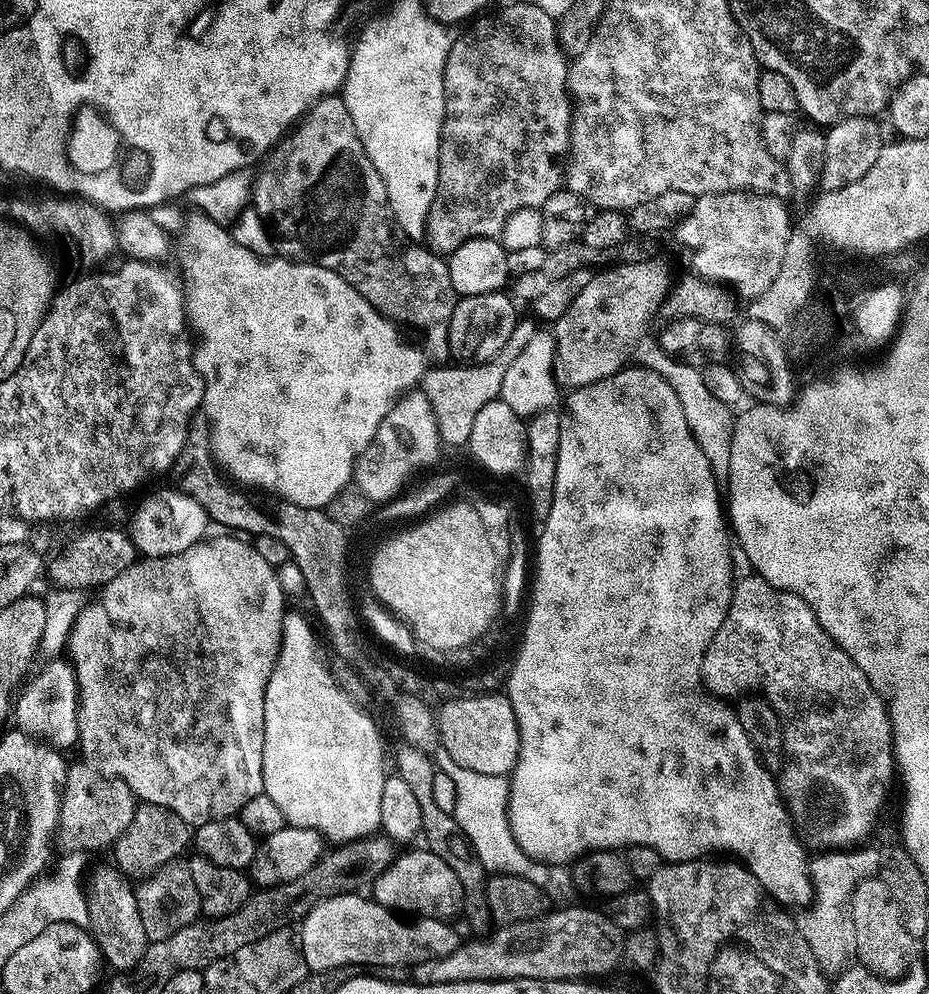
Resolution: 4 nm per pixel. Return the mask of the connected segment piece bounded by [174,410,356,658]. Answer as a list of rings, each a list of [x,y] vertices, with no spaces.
[[[203,410],[192,415],[192,421],[188,423],[188,433],[184,449],[174,465],[175,471],[180,471],[179,491],[190,494],[202,510],[206,510],[209,521],[213,525],[221,524],[221,529],[231,530],[236,534],[252,536],[276,536],[282,538],[290,548],[288,550],[290,560],[298,566],[305,578],[307,588],[306,596],[312,599],[324,628],[328,631],[328,640],[332,648],[337,652],[337,657],[354,655],[354,640],[356,639],[356,624],[353,623],[352,611],[347,609],[347,600],[343,596],[343,550],[350,539],[349,533],[338,522],[334,522],[332,516],[316,518],[312,522],[311,532],[304,532],[296,528],[288,529],[286,525],[278,524],[272,517],[267,516],[258,508],[248,496],[239,492],[239,487],[230,483],[215,456],[212,454],[212,426],[208,421],[208,415]]]

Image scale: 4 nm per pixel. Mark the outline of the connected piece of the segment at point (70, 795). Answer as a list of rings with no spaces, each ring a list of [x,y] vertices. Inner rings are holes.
[[[73,763],[68,770],[68,778],[62,792],[60,804],[60,823],[58,834],[65,849],[91,854],[95,848],[111,849],[116,840],[132,822],[138,807],[135,794],[126,782],[114,780],[95,767]]]

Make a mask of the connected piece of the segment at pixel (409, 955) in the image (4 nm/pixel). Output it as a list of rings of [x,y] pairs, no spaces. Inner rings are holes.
[[[351,892],[341,896],[331,896],[325,900],[319,900],[299,921],[298,947],[301,955],[304,956],[309,973],[314,973],[347,964],[363,964],[373,969],[380,965],[415,966],[430,958],[443,958],[445,954],[450,954],[462,943],[462,936],[451,928],[453,925],[449,921],[435,920],[429,916],[413,919],[413,924],[407,924],[404,920],[407,919],[401,918],[393,909],[383,908],[364,894]]]

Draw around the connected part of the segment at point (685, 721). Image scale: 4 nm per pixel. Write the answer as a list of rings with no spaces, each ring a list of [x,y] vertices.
[[[625,366],[620,371],[615,372],[610,378],[599,380],[590,386],[571,389],[567,393],[567,396],[568,412],[566,408],[560,421],[556,473],[554,474],[554,498],[552,499],[552,506],[547,516],[543,517],[542,520],[544,529],[541,530],[540,541],[536,544],[536,581],[533,584],[531,581],[530,584],[530,590],[532,586],[532,605],[528,608],[528,621],[522,626],[522,633],[526,636],[524,653],[518,656],[513,672],[509,674],[506,681],[506,695],[512,704],[514,718],[518,722],[518,734],[520,735],[518,762],[510,773],[510,783],[508,786],[508,821],[510,822],[510,830],[514,834],[514,840],[518,842],[518,846],[522,846],[522,850],[526,850],[526,854],[530,854],[530,858],[534,858],[538,862],[549,866],[557,866],[556,864],[568,866],[571,865],[573,860],[578,859],[579,856],[584,856],[587,852],[593,850],[623,850],[629,844],[650,846],[654,850],[658,850],[661,861],[674,864],[681,864],[687,860],[711,857],[713,855],[712,851],[716,851],[716,854],[733,852],[736,855],[733,857],[743,864],[750,874],[754,874],[754,878],[758,878],[758,882],[765,892],[768,893],[769,897],[775,903],[776,900],[780,903],[777,905],[787,906],[789,909],[804,907],[804,909],[807,909],[814,900],[812,874],[809,868],[810,852],[804,849],[805,841],[802,839],[801,833],[794,823],[792,813],[789,811],[788,805],[781,793],[777,777],[764,767],[764,763],[760,761],[760,756],[756,752],[756,747],[753,746],[752,740],[746,738],[746,730],[742,730],[742,722],[738,722],[735,707],[731,703],[725,702],[721,697],[713,696],[711,692],[705,689],[700,678],[702,658],[706,654],[706,650],[710,646],[714,634],[718,634],[718,626],[722,626],[722,622],[730,610],[730,598],[732,597],[732,589],[734,587],[732,559],[730,558],[730,550],[734,544],[730,539],[729,525],[726,523],[726,508],[722,503],[722,488],[721,485],[720,488],[716,485],[719,484],[718,478],[712,473],[710,462],[706,462],[706,454],[702,454],[702,446],[698,446],[698,442],[692,436],[690,422],[686,420],[686,414],[682,410],[682,402],[678,400],[678,394],[674,392],[674,386],[670,384],[667,377],[661,372],[655,372],[655,370],[647,366]]]

